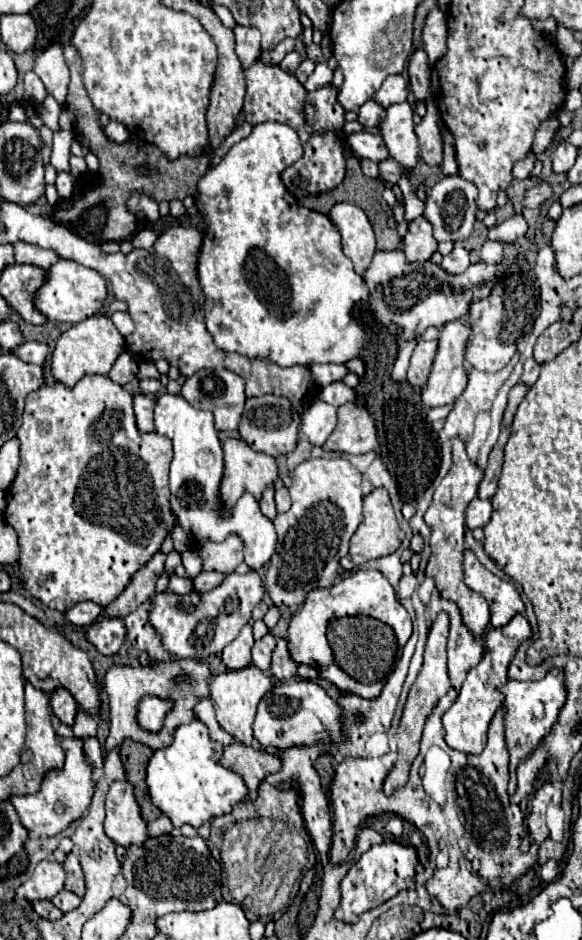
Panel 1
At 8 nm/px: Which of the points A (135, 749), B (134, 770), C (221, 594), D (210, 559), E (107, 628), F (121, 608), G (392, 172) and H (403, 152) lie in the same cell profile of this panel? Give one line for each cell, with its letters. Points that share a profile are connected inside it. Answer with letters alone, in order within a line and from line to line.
A B
C
D
E
F
G
H

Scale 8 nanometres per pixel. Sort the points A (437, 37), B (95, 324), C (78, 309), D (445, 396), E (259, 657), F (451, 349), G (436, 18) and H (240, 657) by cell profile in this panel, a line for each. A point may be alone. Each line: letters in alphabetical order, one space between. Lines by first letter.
A G
B
C
D F
E
H

